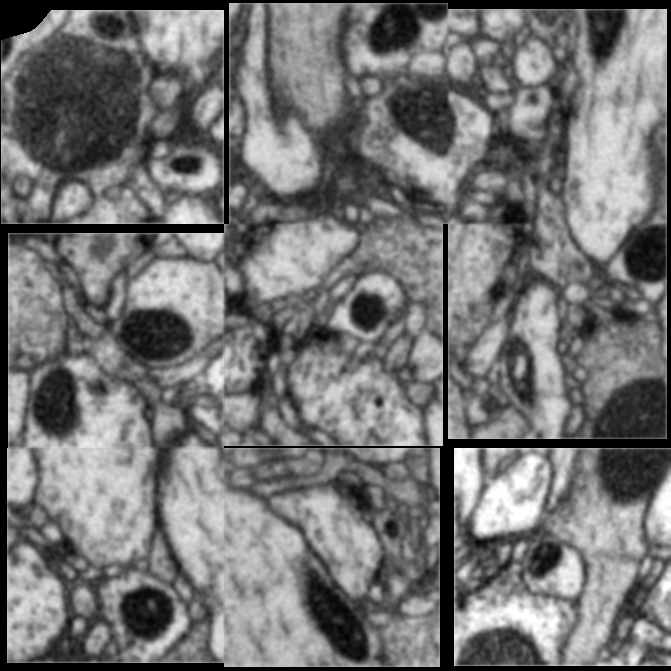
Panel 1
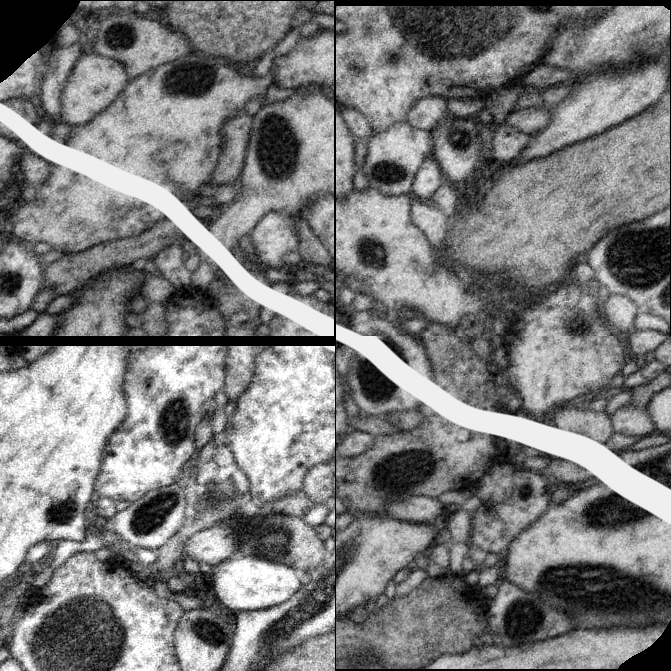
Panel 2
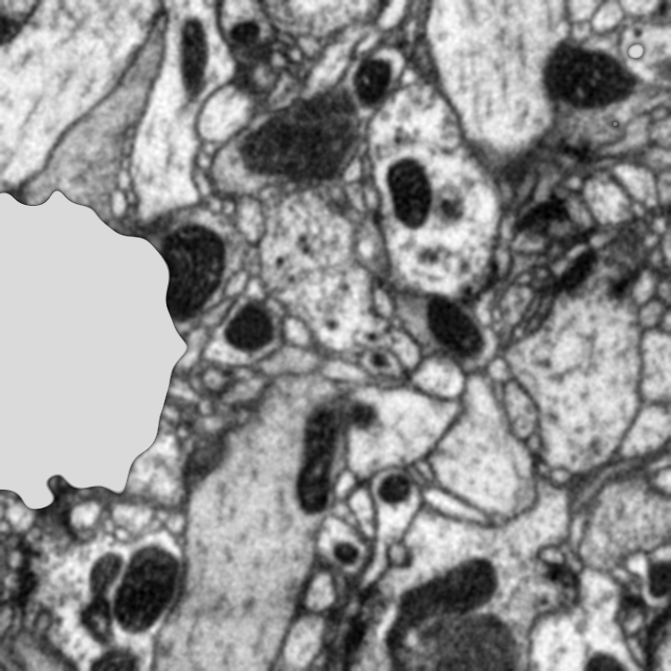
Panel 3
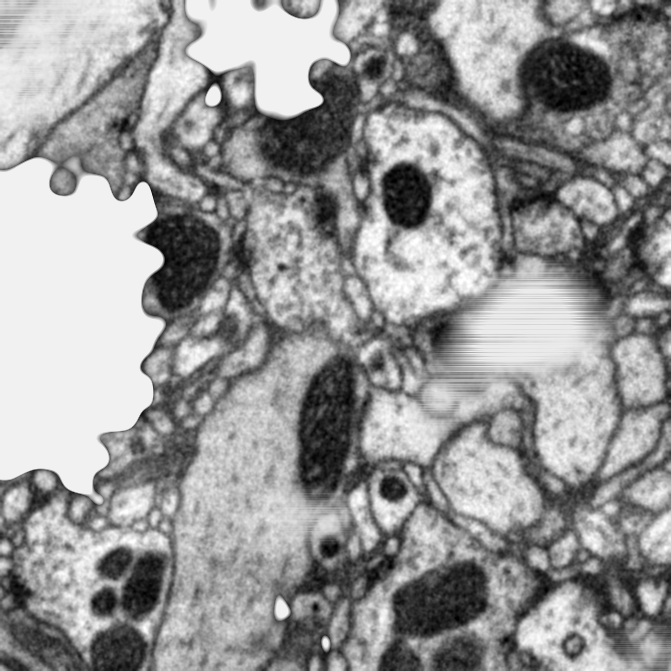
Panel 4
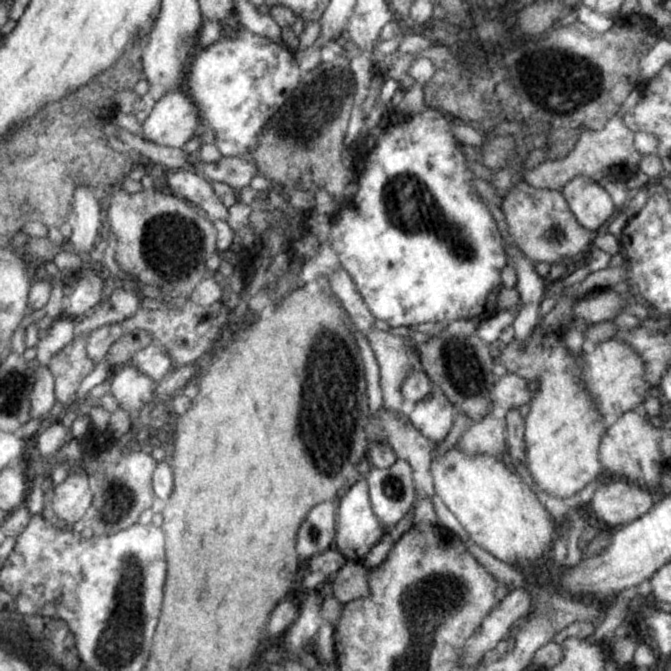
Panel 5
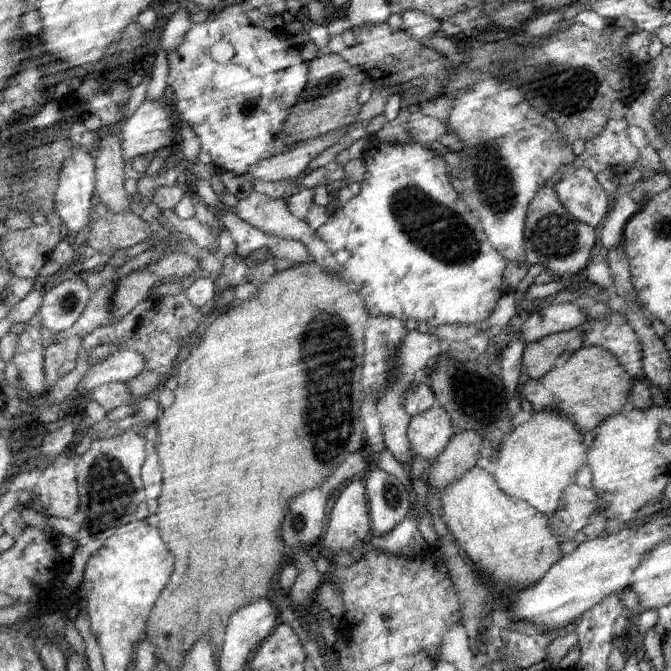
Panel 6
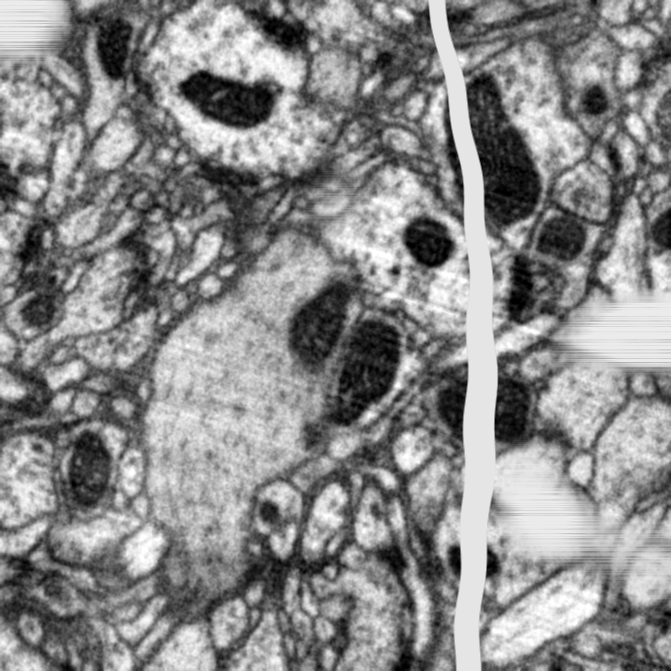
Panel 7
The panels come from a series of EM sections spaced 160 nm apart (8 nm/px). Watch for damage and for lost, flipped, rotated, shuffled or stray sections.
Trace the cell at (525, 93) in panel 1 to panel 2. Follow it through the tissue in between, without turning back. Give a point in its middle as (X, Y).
(627, 419)

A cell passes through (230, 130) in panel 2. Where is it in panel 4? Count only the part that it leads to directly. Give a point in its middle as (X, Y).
(505, 429)

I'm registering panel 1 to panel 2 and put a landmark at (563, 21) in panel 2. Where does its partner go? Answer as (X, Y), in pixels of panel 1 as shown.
(144, 17)

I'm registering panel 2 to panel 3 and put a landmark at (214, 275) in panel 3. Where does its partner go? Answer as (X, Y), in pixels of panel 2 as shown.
(385, 466)

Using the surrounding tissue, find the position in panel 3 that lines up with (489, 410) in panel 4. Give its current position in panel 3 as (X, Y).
(489, 410)

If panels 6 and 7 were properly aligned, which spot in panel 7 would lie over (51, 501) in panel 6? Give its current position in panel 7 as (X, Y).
(37, 502)

